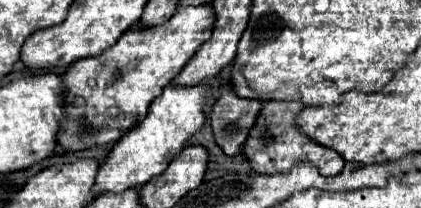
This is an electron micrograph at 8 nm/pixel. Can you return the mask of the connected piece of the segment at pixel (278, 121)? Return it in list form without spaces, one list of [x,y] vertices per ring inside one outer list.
[[[263,101],[261,113],[243,145],[243,155],[249,159],[251,167],[257,173],[283,173],[291,169],[297,161],[311,161],[325,177],[337,175],[343,169],[345,159],[335,149],[319,145],[317,141],[301,133],[301,129],[297,129],[295,119],[303,111],[303,107],[305,105],[301,101]]]

